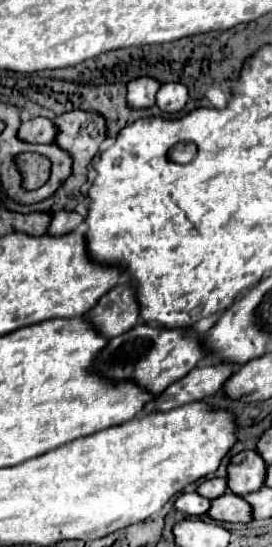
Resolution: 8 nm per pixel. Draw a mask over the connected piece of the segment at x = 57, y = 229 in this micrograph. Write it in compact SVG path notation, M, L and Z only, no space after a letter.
M59 211L59 213L53 215L47 233L49 233L49 235L63 235L63 233L77 231L81 225L83 225L83 217L81 217L79 213L75 213L75 211L73 211L73 213L67 213L67 211L63 213L63 211Z

